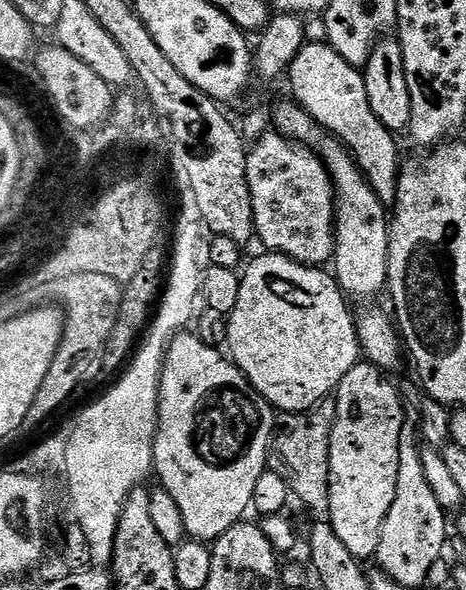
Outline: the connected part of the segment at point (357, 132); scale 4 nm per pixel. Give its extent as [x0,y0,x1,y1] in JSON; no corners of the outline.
[289,40,401,204]

